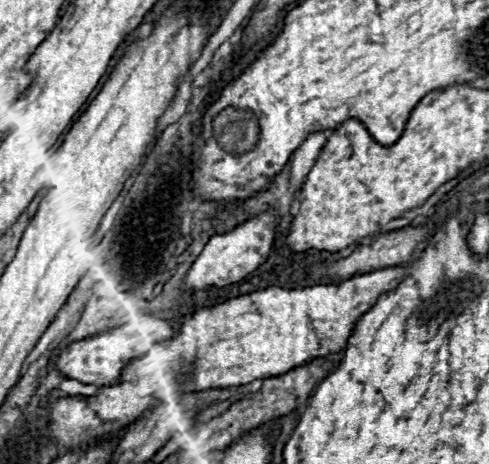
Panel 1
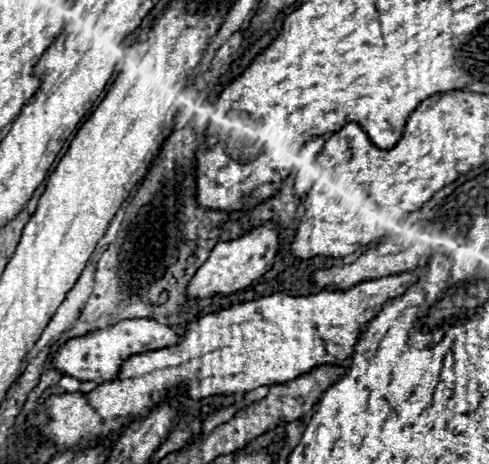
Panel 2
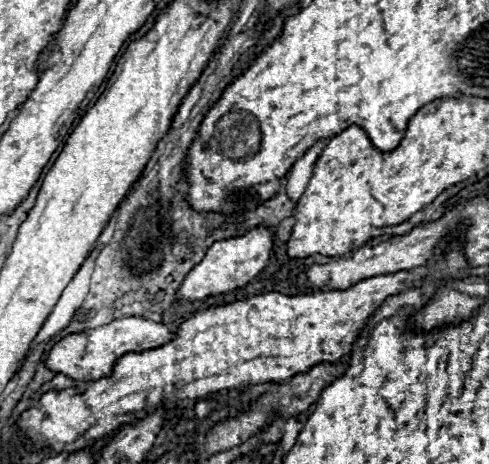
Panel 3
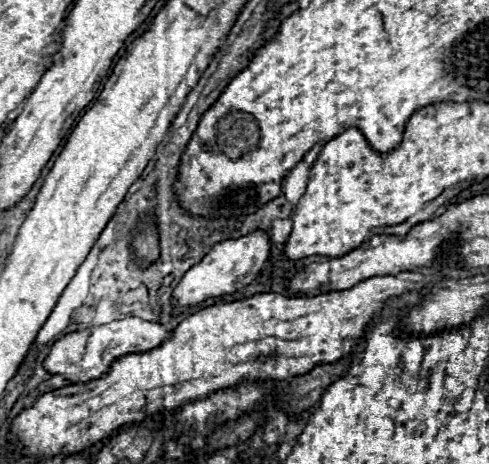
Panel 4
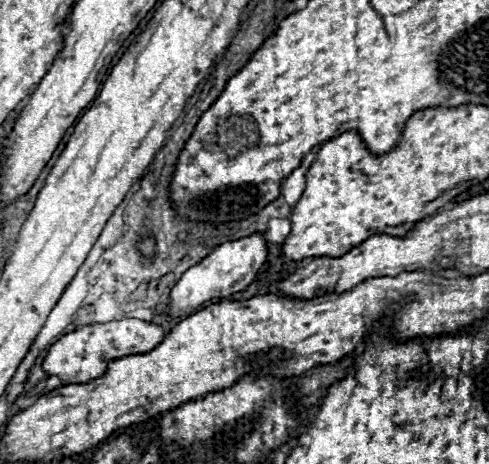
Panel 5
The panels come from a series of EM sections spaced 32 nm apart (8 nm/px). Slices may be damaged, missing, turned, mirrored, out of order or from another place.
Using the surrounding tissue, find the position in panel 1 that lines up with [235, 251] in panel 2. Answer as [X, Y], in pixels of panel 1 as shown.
[229, 244]

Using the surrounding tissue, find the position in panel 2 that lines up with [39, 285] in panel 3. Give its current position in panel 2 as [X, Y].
[42, 287]

